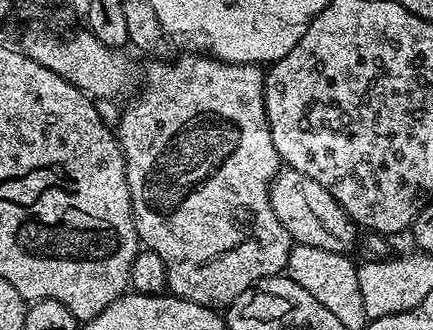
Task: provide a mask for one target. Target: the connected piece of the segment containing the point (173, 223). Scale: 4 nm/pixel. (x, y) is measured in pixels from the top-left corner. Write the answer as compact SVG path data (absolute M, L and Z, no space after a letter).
M190 53L179 59L154 61L146 71L146 80L142 83L142 92L127 105L118 119L116 134L122 146L122 156L126 158L126 176L130 200L134 210L134 223L138 226L138 238L149 250L164 261L166 270L166 286L169 294L178 295L181 299L191 299L205 307L225 308L233 303L240 293L255 287L261 279L283 274L292 248L292 240L288 229L280 225L280 217L272 209L270 200L270 184L280 170L280 160L276 153L276 145L272 145L270 122L266 116L264 105L264 89L266 77L263 68L257 63L225 63L222 59L211 57L206 53Z

